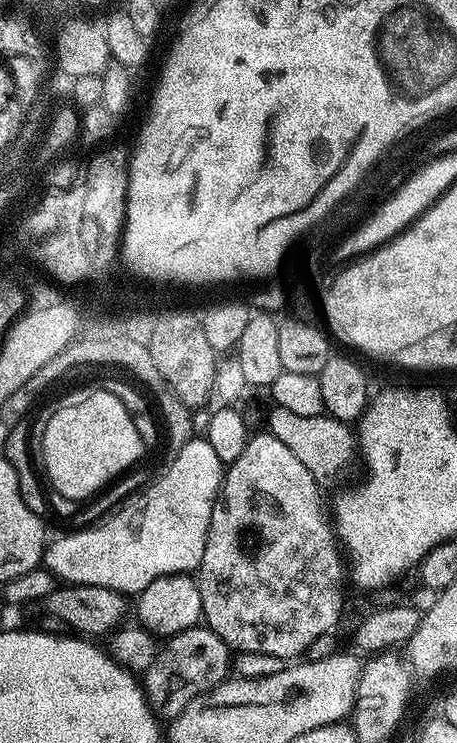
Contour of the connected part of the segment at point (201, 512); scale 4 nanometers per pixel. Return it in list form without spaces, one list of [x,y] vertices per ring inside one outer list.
[[[190,438],[178,448],[172,465],[145,492],[138,493],[136,497],[133,495],[103,522],[90,528],[60,534],[53,544],[51,541],[44,550],[43,567],[55,577],[66,579],[63,581],[102,586],[121,594],[139,594],[163,576],[195,573],[204,561],[208,528],[212,524],[212,509],[218,503],[226,477],[226,464],[214,452],[214,447],[205,438],[196,439]]]

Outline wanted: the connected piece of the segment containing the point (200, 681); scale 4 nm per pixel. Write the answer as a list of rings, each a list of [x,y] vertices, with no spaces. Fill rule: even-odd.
[[[207,626],[187,628],[171,637],[168,644],[159,649],[150,662],[150,666],[142,674],[144,699],[153,713],[165,716],[171,722],[182,714],[190,701],[201,693],[209,692],[230,676],[228,671],[228,643],[218,634],[214,634]]]

